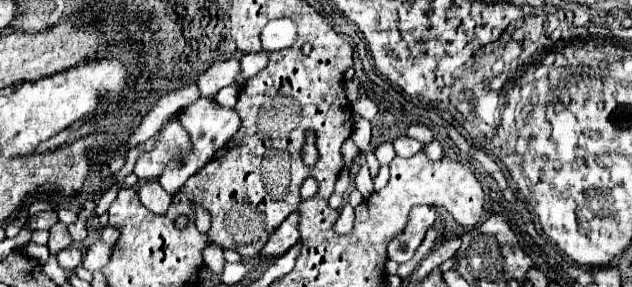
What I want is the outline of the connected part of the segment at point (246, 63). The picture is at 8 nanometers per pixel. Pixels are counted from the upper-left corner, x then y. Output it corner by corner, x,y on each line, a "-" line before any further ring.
261,51
261,53
243,55
243,57
241,57
241,71
239,71
239,75
235,77
235,85
241,87
247,79
253,77
253,73
261,71
265,63
267,63
267,53
263,53
263,51

